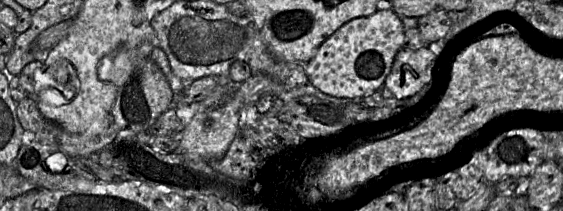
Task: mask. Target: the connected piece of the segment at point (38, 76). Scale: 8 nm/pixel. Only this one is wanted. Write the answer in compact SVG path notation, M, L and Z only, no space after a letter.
M34 60L28 63L19 75L19 81L23 89L26 91L28 98L36 101L40 92L46 89L59 90L63 96L69 99L76 94L76 87L79 87L79 79L74 67L67 63L70 70L70 79L72 79L72 87L65 87L56 81L55 77L43 65L42 61Z

